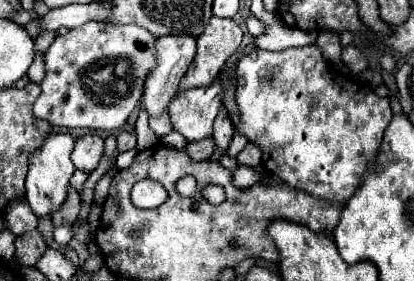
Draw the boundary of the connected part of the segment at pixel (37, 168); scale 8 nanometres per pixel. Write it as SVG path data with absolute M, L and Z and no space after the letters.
M56 133L56 135L48 135L46 141L30 155L28 177L26 177L26 201L38 217L46 217L54 213L56 209L60 209L62 201L66 199L70 185L68 181L76 171L76 167L70 161L72 149L74 149L74 137L68 133Z

